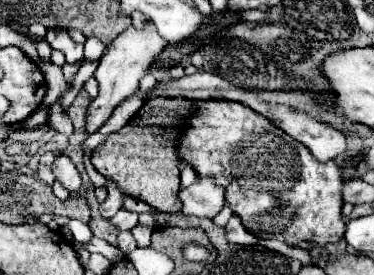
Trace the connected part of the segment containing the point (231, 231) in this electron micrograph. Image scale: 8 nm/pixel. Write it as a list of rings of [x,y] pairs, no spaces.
[[[232,216],[226,226],[226,240],[230,244],[240,244],[240,246],[248,246],[248,244],[256,244],[256,236],[252,236],[250,232],[246,232],[246,228],[242,228],[242,222],[238,220],[238,216]]]

